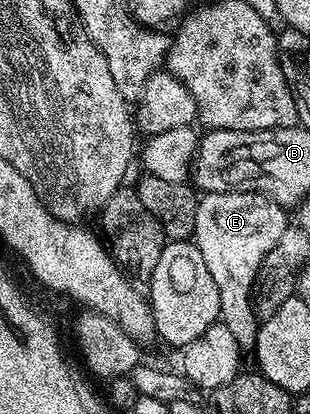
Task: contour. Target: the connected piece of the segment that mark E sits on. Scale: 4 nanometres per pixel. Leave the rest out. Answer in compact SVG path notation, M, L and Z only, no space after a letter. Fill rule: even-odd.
M240 192L204 194L197 202L192 240L203 255L203 263L207 263L207 271L211 271L211 279L215 279L215 287L219 287L220 324L231 330L231 335L235 335L235 343L239 343L242 351L253 351L257 347L259 328L259 318L253 307L253 286L257 283L257 272L261 270L263 259L267 259L269 252L277 248L279 239L283 239L283 231L289 228L291 221L285 218L286 206L275 203L273 197L263 193Z

